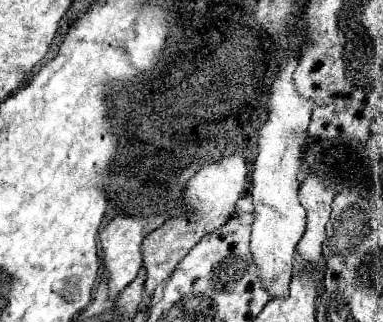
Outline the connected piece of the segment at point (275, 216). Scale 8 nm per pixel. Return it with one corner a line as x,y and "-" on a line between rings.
283,52
281,72
275,74
269,98
269,118
259,130
259,156
253,170
253,232
251,232
251,254
259,272
261,286
271,298
283,298
289,292
289,282
293,278
295,246
305,232
305,210
297,198
299,182
297,172
301,166
301,148
307,138
307,126
311,120
311,100
303,100
295,92
293,72
297,60
293,52

